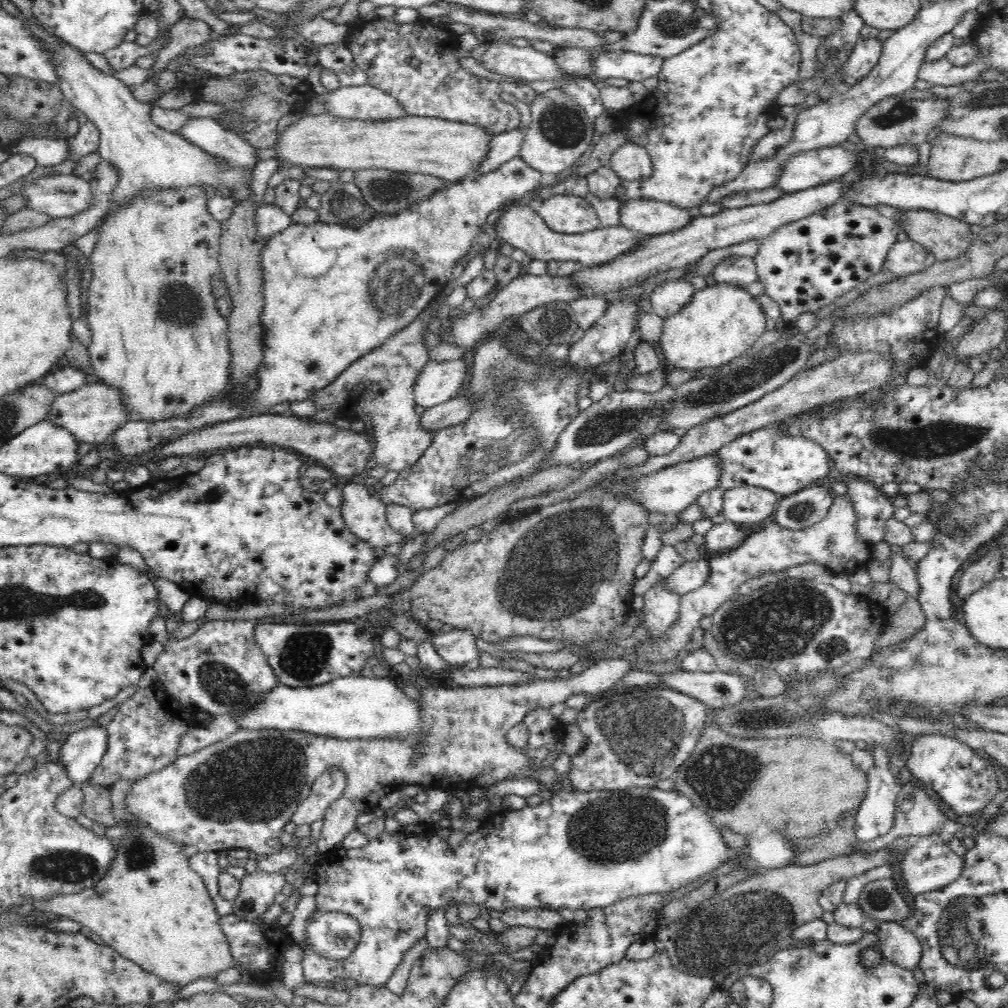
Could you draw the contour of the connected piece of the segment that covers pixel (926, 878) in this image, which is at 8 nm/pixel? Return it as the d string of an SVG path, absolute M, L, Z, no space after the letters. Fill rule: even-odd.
M940 832L921 836L918 842L909 848L908 854L901 859L902 877L908 888L907 890L912 894L935 892L960 878L964 866L964 855L956 854L952 847L944 841L944 837L944 834Z

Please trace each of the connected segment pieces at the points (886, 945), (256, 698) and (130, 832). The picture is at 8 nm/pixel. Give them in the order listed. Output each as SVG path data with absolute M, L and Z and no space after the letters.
M875 921L877 940L886 960L910 969L919 966L922 945L902 922Z
M161 618L151 620L149 631L154 642L163 644L163 651L153 666L147 666L137 682L138 688L150 687L160 682L164 690L183 706L194 706L198 712L210 713L214 718L219 715L236 716L262 702L262 698L280 684L274 669L262 653L254 638L256 620L211 620L202 622L195 633L180 640L170 638L170 632Z
M137 818L136 823L122 830L123 837L113 839L116 856L113 856L110 870L96 886L74 895L34 900L34 910L54 912L60 917L80 922L124 958L140 965L146 972L178 985L180 990L194 979L213 979L216 972L236 968L238 963L234 960L228 939L219 925L221 916L216 911L204 880L190 867L189 857L182 851L182 845L153 831L146 822L138 824Z

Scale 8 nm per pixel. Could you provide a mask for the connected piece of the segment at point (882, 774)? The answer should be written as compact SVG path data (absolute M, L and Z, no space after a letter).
M875 747L873 758L874 766L867 773L868 785L867 795L860 808L857 810L857 814L854 820L855 835L857 840L862 842L868 842L876 840L884 836L887 832L890 832L892 826L894 826L895 815L897 814L897 799L899 784L898 780L892 776L889 770L889 756L888 747Z

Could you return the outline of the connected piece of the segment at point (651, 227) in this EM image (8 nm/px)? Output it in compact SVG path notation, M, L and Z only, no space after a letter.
M644 197L631 198L620 207L621 225L643 236L672 232L693 219L688 209Z

